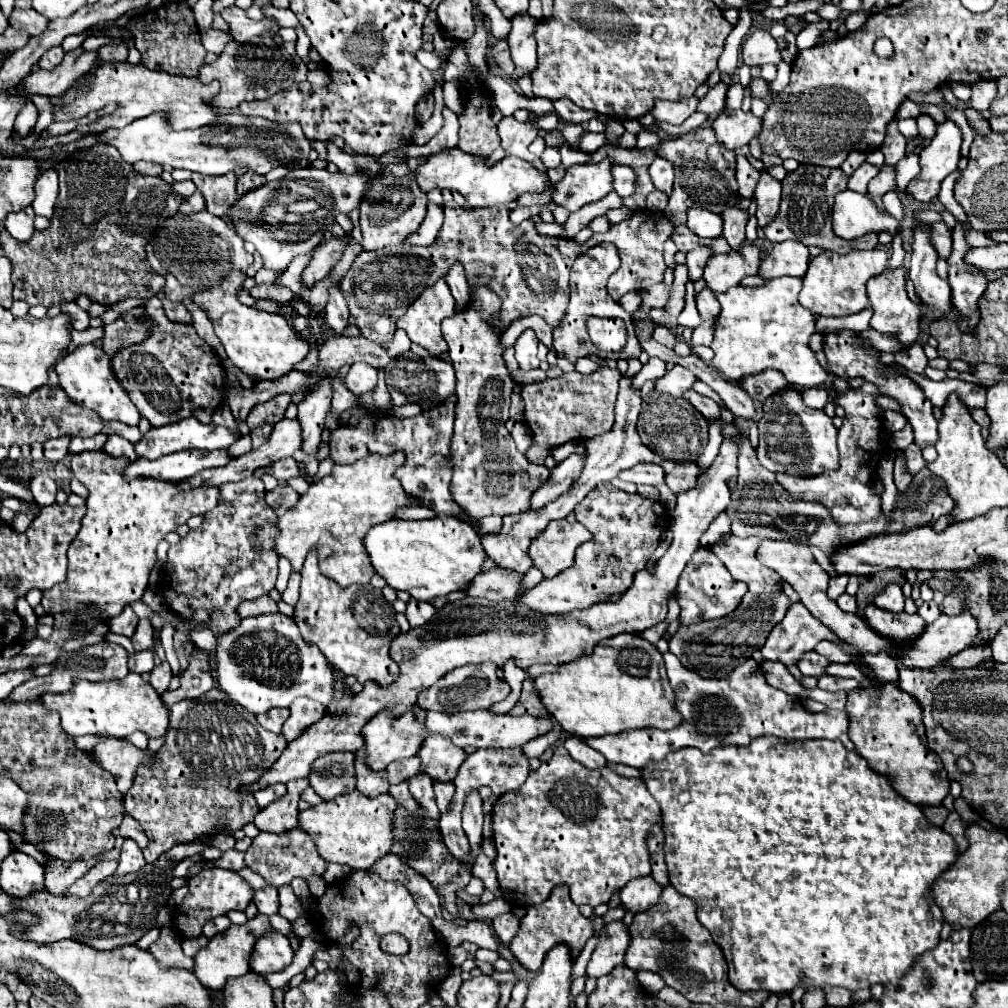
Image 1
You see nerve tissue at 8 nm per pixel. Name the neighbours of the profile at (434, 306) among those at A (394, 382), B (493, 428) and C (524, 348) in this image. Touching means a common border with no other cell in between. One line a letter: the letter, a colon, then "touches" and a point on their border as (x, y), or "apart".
A: touches (436, 357)
B: touches (442, 333)
C: apart

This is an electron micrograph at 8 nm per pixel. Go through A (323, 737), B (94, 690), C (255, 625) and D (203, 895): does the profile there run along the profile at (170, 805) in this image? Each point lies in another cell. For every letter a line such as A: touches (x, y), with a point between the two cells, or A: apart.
A: touches (261, 776)
B: touches (169, 721)
C: touches (234, 701)
D: apart

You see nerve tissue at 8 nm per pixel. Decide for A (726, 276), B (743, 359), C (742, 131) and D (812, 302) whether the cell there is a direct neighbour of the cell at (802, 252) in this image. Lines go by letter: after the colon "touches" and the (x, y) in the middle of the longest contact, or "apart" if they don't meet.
A: touches (759, 264)
B: touches (785, 275)
C: apart
D: touches (806, 269)

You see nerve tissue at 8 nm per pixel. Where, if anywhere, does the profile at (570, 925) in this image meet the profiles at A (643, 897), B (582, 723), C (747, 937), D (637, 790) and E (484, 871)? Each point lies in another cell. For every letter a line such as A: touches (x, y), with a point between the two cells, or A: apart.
A: apart
B: apart
C: apart
D: touches (551, 894)
E: apart

